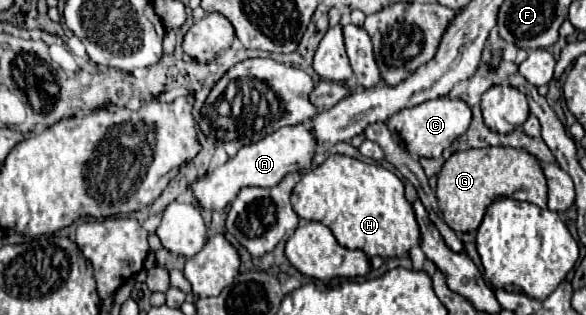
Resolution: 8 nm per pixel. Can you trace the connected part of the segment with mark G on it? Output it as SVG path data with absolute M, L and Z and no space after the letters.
M497 146L455 152L443 164L437 180L439 210L455 232L475 232L483 220L487 206L501 196L525 200L537 204L539 208L547 206L547 180L543 176L539 160L533 154L517 148Z

